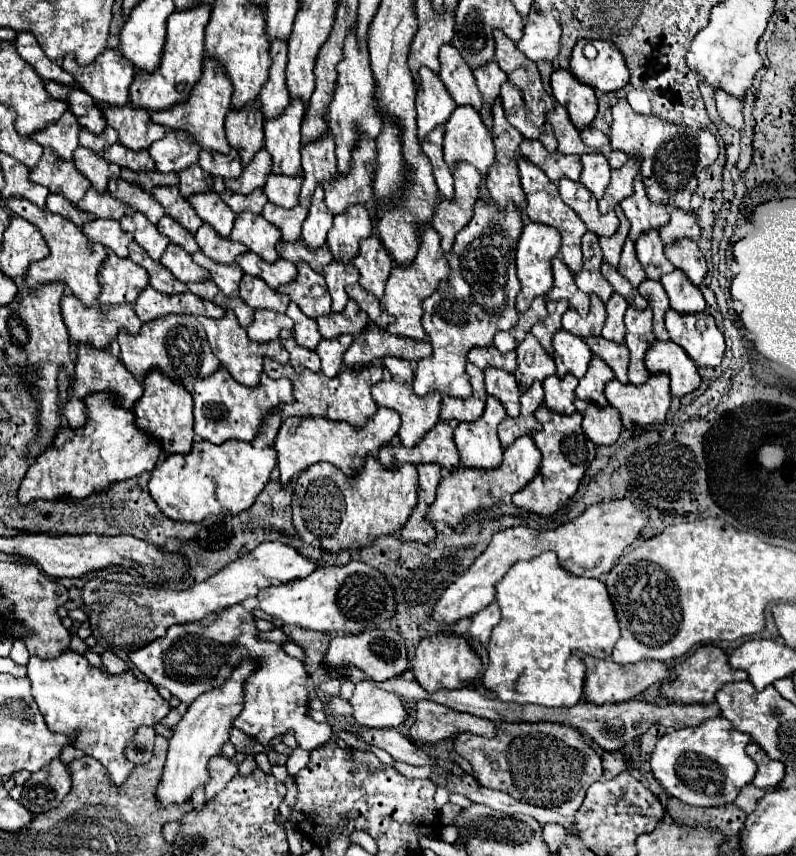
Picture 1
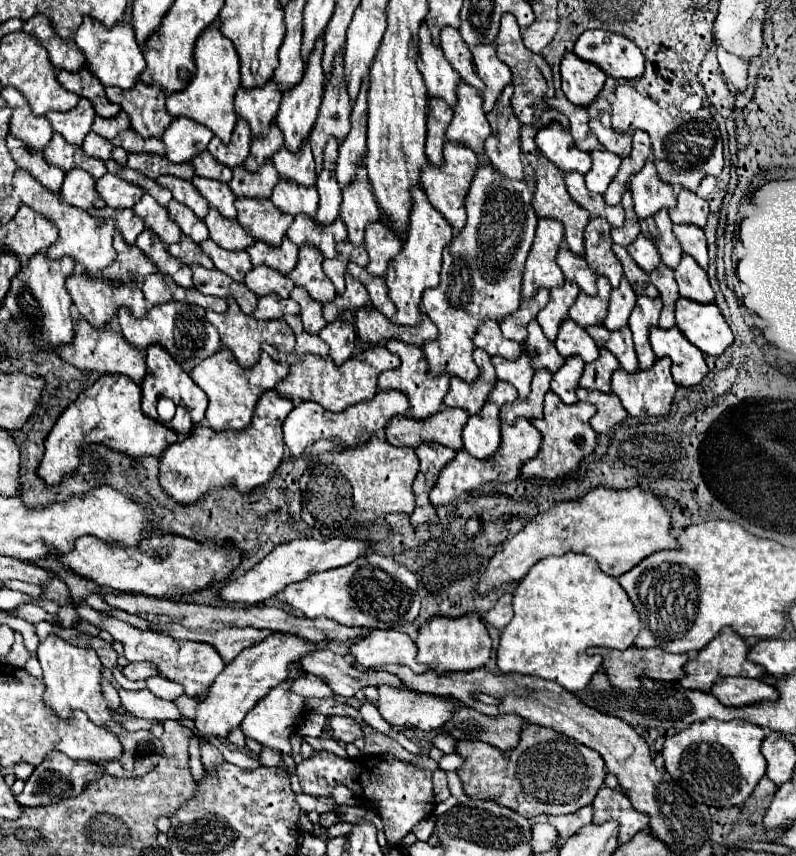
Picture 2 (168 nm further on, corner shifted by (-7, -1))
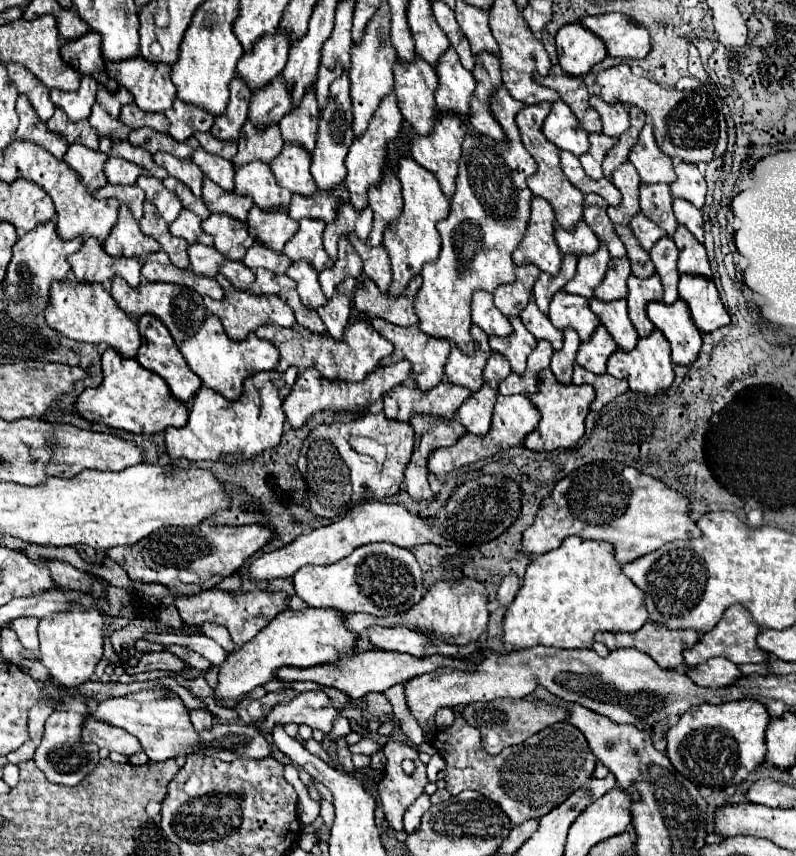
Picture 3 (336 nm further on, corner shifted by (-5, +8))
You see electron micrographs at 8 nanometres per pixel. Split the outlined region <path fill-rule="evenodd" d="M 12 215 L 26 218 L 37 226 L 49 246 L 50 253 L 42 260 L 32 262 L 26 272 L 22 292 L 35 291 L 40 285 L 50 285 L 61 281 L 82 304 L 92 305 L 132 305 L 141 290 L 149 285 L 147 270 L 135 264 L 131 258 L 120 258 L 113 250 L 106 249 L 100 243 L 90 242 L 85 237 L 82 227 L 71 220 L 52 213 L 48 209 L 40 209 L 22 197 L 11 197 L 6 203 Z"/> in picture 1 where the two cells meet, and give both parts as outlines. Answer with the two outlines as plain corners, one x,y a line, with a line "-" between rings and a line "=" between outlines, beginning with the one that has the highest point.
11,197
6,205
12,215
26,218
27,221
39,228
50,250
47,257
29,265
22,292
35,291
40,285
50,285
61,281
66,287
66,291
75,295
82,304
88,307
96,305
97,297
101,292
98,271
107,258
108,249
100,243
90,242
83,234
82,227
75,225
71,220
67,220
60,214
52,213
48,209
40,209
36,205
32,205
32,202
27,201
26,198
=
108,249
108,255
98,271
101,292
96,303
106,305
132,305
141,290
149,285
147,270
131,258
120,258

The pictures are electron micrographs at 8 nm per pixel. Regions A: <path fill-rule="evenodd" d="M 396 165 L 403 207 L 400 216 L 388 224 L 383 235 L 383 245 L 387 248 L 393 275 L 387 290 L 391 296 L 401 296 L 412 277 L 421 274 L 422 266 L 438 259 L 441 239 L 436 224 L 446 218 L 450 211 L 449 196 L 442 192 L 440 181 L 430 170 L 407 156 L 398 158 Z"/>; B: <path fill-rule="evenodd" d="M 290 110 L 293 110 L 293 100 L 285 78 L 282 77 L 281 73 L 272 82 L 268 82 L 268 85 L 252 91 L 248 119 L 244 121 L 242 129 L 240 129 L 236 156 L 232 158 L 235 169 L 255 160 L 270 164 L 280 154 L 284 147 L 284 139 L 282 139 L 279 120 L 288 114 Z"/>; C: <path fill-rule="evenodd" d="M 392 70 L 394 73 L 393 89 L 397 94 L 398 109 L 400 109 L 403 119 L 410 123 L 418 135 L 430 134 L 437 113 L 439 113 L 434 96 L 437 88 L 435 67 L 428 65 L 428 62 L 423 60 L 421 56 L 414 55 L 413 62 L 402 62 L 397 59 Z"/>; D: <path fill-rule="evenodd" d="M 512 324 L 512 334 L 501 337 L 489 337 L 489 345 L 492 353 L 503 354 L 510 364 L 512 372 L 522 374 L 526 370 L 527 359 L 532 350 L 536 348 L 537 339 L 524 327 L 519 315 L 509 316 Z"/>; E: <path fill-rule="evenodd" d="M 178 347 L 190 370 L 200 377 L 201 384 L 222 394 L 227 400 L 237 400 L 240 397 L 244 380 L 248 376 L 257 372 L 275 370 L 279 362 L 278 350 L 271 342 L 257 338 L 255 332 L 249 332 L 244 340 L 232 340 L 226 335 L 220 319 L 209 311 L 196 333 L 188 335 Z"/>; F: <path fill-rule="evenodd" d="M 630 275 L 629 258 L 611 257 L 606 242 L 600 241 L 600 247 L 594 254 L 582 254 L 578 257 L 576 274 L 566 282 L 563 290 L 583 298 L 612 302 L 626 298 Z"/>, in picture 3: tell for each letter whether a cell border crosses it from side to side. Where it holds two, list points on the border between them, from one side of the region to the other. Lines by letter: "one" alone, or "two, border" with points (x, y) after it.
A: one
B: two, border (248, 119), (260, 126), (267, 123), (278, 123)
C: one
D: one
E: one
F: two, border (611, 257), (607, 262), (607, 269), (602, 281), (592, 292), (593, 297)

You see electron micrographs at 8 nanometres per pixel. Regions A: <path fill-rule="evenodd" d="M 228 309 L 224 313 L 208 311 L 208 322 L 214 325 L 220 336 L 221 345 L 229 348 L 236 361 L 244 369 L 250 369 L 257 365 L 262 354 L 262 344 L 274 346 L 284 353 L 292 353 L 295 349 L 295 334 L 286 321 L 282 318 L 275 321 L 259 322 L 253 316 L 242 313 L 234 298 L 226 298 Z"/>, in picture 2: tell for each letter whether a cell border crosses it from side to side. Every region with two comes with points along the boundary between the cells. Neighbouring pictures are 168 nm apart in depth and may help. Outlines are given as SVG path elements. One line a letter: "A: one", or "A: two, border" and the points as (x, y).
A: one

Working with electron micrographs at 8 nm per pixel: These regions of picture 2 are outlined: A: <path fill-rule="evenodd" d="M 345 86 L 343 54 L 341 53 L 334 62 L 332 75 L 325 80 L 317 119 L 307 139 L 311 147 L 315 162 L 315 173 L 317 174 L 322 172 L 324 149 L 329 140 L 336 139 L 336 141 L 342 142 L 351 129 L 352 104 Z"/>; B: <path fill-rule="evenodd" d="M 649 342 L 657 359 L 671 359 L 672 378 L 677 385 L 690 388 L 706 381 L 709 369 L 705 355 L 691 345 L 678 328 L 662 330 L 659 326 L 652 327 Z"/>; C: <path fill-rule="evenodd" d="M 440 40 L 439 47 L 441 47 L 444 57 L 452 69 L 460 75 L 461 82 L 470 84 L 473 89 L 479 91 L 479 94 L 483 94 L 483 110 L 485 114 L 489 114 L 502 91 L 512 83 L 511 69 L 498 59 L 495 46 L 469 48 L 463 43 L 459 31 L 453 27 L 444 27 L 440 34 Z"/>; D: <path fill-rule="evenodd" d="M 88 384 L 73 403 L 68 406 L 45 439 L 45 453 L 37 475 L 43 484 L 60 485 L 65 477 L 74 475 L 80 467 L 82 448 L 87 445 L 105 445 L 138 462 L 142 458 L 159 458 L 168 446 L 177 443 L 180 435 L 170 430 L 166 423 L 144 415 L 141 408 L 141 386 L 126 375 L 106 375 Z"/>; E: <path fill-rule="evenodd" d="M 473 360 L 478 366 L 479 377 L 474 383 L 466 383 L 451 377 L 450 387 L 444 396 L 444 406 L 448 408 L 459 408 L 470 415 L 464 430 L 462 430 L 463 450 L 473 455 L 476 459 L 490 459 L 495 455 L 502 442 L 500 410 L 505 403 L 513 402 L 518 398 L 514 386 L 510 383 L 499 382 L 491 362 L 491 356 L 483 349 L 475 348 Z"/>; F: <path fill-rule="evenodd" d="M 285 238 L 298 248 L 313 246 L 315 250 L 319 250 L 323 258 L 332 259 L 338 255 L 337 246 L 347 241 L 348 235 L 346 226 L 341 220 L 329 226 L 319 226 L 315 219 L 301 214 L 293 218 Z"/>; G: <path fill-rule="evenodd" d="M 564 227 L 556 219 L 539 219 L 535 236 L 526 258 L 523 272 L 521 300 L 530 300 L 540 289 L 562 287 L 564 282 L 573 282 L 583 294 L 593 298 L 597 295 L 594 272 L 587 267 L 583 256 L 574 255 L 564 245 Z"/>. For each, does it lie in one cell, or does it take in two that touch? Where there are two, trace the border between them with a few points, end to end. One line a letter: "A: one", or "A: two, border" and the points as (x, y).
A: one
B: one
C: two, border (470, 48), (469, 51), (472, 56), (475, 72), (484, 85), (483, 93)
D: one
E: two, border (498, 382), (493, 386), (481, 408), (470, 416)
F: one
G: two, border (562, 245), (557, 250), (555, 260), (566, 280)

